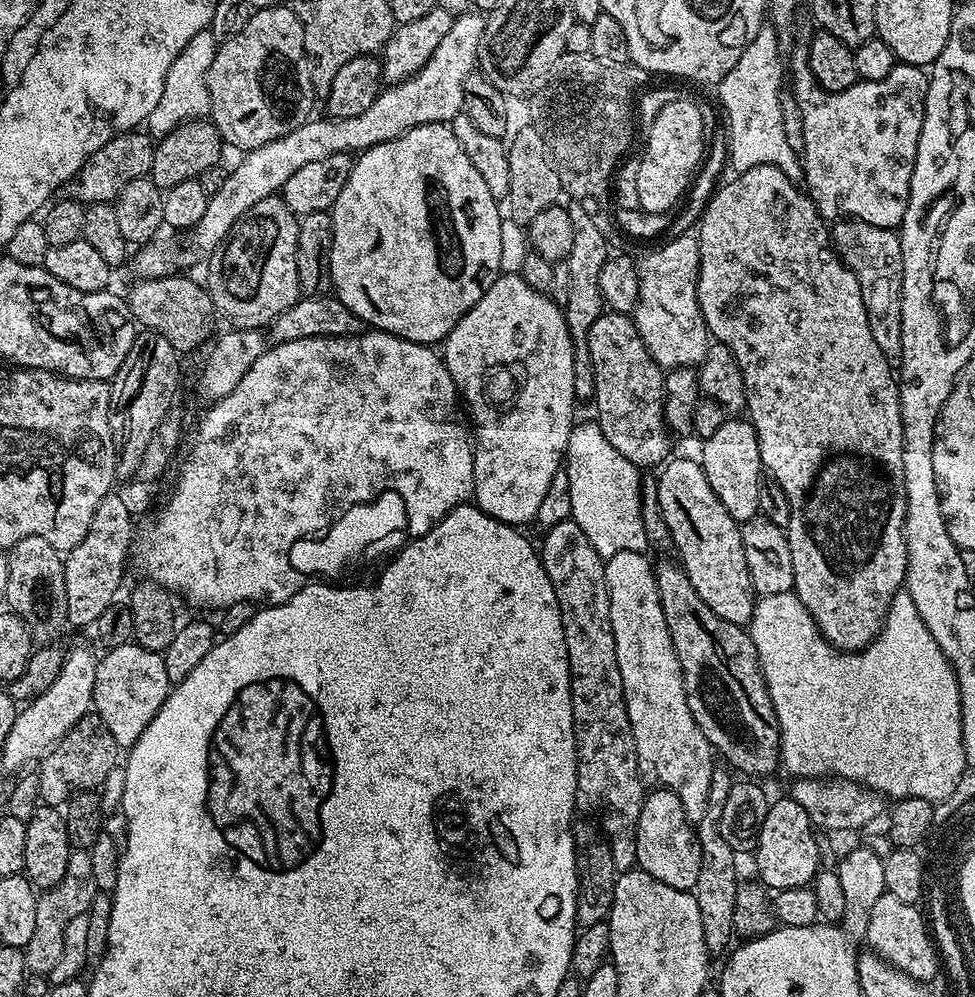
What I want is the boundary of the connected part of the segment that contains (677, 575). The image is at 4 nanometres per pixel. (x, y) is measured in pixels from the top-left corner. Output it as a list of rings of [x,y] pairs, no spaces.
[[[657,559],[654,564],[658,598],[662,614],[666,614],[666,626],[670,630],[680,668],[684,672],[684,693],[690,714],[694,714],[694,722],[698,722],[700,733],[708,739],[713,753],[731,765],[737,773],[744,772],[740,774],[748,778],[770,775],[775,768],[781,767],[780,723],[774,714],[774,706],[770,702],[768,687],[760,669],[758,650],[751,636],[741,625],[726,622],[726,618],[718,618],[718,614],[714,614],[714,610],[710,610],[710,606],[698,598],[698,590],[694,590],[690,578],[675,559],[660,559],[664,560]]]

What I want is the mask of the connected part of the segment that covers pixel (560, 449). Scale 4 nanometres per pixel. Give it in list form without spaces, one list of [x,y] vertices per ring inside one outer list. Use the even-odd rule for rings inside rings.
[[[501,274],[485,290],[482,298],[478,298],[478,302],[474,302],[470,311],[454,325],[450,334],[444,337],[442,359],[450,378],[456,383],[456,391],[462,397],[466,408],[466,403],[468,403],[469,409],[467,408],[467,411],[470,413],[470,424],[474,429],[474,451],[472,454],[474,458],[474,482],[472,483],[472,491],[476,507],[481,508],[490,518],[494,518],[503,524],[525,526],[524,524],[529,523],[531,525],[538,514],[538,506],[542,506],[542,498],[546,498],[546,490],[550,490],[550,482],[554,482],[554,474],[561,471],[562,465],[565,463],[570,434],[574,427],[572,415],[575,414],[576,407],[578,407],[576,391],[574,390],[572,339],[570,338],[570,330],[566,326],[564,309],[559,308],[545,293],[526,286],[526,282],[518,274]]]

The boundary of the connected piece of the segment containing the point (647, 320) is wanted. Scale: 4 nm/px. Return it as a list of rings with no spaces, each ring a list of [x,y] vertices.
[[[695,235],[676,236],[669,244],[653,250],[649,256],[638,260],[636,277],[637,302],[634,311],[636,329],[650,354],[656,359],[661,369],[690,368],[699,366],[708,352],[710,337],[708,327],[702,318],[702,310],[698,306],[696,282],[699,274],[699,242]]]

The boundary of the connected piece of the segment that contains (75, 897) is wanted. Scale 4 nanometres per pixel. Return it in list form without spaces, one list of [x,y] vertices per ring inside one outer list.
[[[74,850],[66,864],[66,874],[62,874],[62,882],[58,886],[41,891],[36,898],[36,913],[34,914],[34,934],[24,947],[24,957],[29,973],[47,974],[62,957],[63,938],[66,926],[78,914],[87,913],[96,897],[97,888],[93,877],[92,863],[88,850]]]

